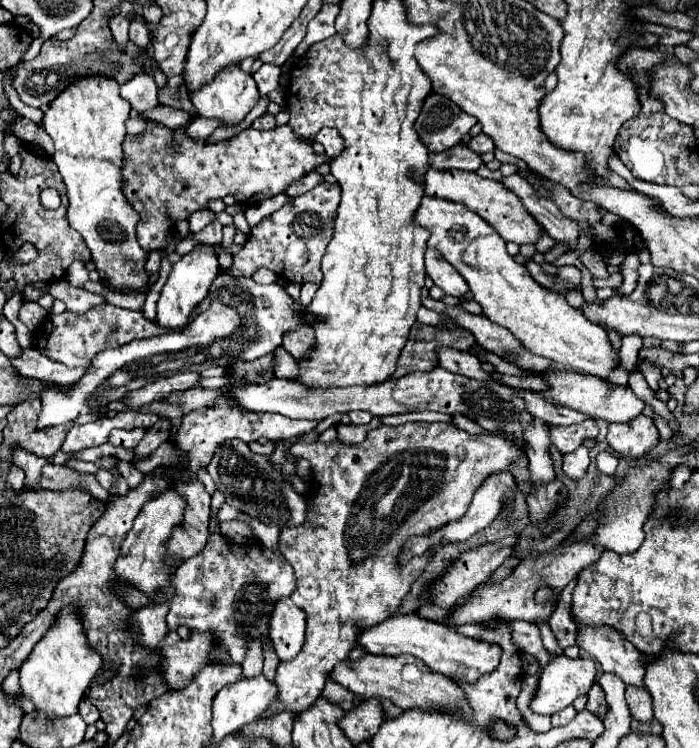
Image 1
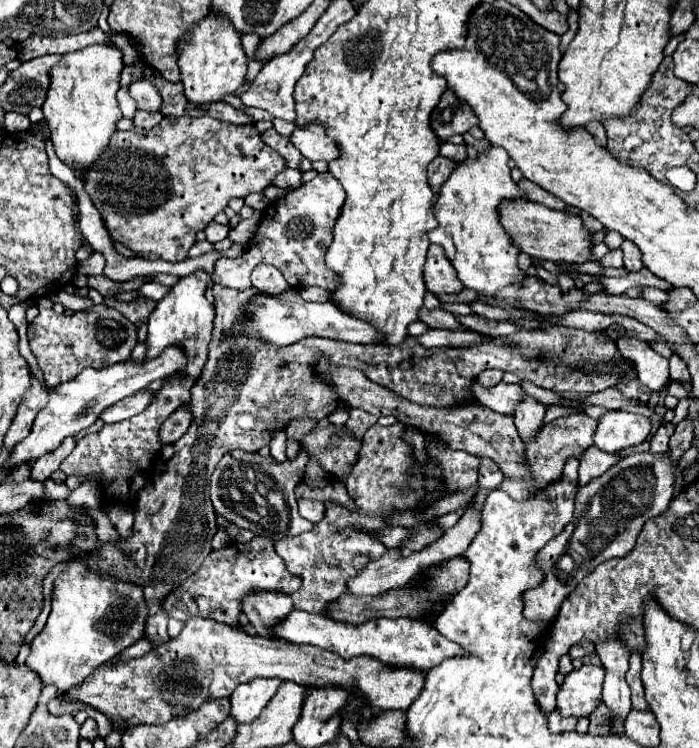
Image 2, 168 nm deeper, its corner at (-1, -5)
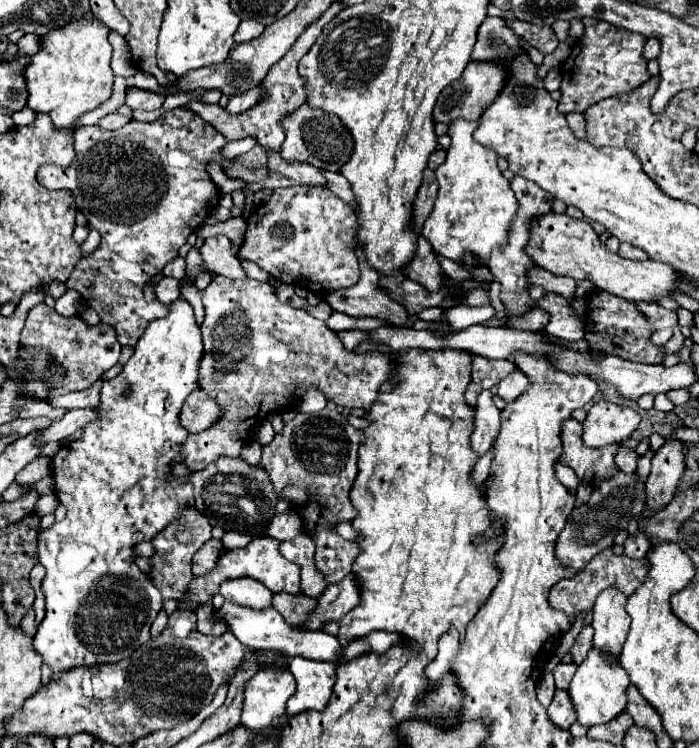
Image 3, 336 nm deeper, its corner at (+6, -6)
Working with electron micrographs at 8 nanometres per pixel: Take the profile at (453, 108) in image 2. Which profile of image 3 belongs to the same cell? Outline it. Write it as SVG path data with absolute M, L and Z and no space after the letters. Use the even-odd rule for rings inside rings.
M470 61L466 65L462 77L442 89L438 103L434 107L434 121L448 125L454 119L468 119L468 121L480 119L480 113L490 103L494 103L494 99L502 91L504 83L506 83L506 69L502 69L502 65L498 65L496 61L486 61L486 63L484 61Z

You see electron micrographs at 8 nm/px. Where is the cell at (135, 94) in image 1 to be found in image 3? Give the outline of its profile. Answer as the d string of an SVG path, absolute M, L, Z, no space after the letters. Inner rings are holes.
M126 89L126 105L130 109L144 109L144 111L154 111L154 109L160 109L162 103L164 103L164 95L158 95L158 93L150 93L150 91L144 91L144 89Z

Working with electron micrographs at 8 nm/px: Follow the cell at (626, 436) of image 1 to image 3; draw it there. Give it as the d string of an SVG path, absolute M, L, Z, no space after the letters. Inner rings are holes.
M598 401L590 407L584 421L584 443L588 447L604 447L628 439L640 423L640 415L632 407L610 401Z

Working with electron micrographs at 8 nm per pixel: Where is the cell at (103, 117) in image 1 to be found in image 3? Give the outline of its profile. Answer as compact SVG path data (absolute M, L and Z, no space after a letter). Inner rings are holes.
M76 19L76 23L64 25L64 29L52 29L52 33L46 33L40 37L40 51L30 57L30 65L24 71L26 77L26 89L28 89L28 107L36 113L48 113L56 127L60 129L74 129L74 121L86 113L102 105L106 99L110 99L112 93L112 45L108 41L110 29L98 19Z

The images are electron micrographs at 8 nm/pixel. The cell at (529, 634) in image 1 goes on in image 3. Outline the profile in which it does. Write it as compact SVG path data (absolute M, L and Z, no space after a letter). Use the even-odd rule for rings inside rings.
M556 689L556 695L552 700L552 705L548 707L548 715L550 719L560 727L560 729L568 729L576 717L574 717L574 707L570 705L570 695L568 691Z

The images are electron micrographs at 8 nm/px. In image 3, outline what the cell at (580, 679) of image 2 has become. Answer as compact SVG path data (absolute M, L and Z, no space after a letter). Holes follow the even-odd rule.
M590 649L588 657L578 665L578 671L568 689L574 709L578 713L578 723L592 727L592 725L608 723L614 717L618 717L620 713L624 713L626 701L628 701L628 697L626 697L628 687L630 687L630 677L620 667L620 663L614 661L614 665L610 665L610 661L606 661L606 657L602 657L602 653L598 653L598 649Z

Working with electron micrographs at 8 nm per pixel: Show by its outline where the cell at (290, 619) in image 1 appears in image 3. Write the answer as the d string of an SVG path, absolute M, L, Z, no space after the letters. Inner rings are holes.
M238 577L234 581L224 581L220 585L220 595L226 601L254 609L268 609L272 601L270 589L266 589L260 581L254 581L252 577Z

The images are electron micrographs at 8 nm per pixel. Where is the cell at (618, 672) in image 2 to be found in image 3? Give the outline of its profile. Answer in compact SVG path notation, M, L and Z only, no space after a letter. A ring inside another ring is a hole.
M616 587L604 589L592 609L592 627L594 627L594 647L620 655L630 627L630 617L626 615L626 595Z

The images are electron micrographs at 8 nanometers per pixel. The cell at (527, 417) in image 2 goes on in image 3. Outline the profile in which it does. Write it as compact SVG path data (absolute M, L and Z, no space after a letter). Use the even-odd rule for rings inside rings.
M514 369L514 373L510 373L510 377L502 379L500 385L498 385L498 395L510 403L514 401L516 397L520 397L528 387L528 379L524 377L524 373L520 369Z

